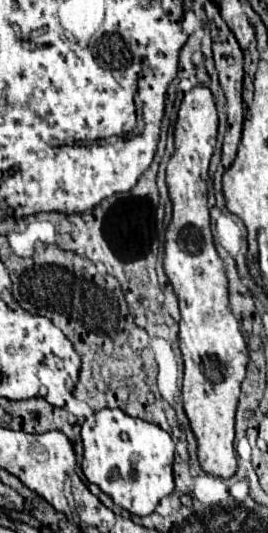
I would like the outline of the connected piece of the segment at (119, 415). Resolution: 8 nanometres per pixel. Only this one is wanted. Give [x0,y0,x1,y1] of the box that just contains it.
[82,409,174,515]

